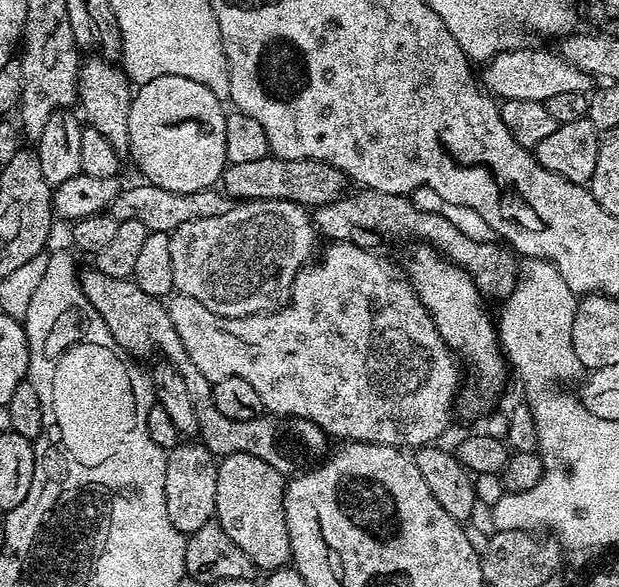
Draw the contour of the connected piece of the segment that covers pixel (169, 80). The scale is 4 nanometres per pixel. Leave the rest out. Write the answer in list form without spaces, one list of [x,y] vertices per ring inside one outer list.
[[[162,75],[156,79],[150,79],[142,84],[131,96],[131,108],[129,109],[129,159],[139,166],[139,171],[146,182],[157,185],[161,189],[169,189],[173,193],[197,193],[197,189],[215,187],[222,180],[223,169],[227,166],[227,154],[225,153],[225,121],[227,111],[225,110],[224,100],[215,96],[205,85],[197,81],[189,81],[189,77],[177,77],[176,75]]]

